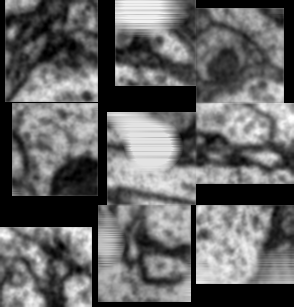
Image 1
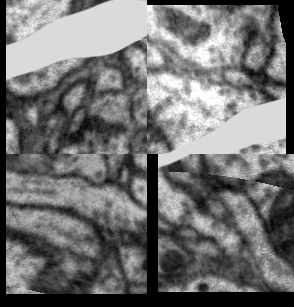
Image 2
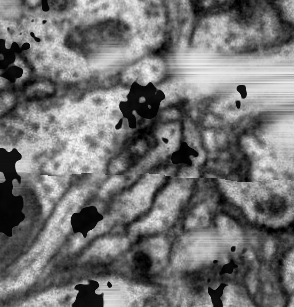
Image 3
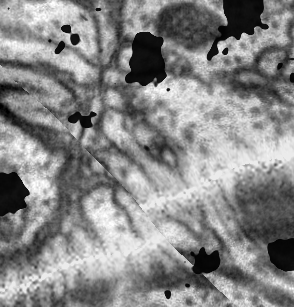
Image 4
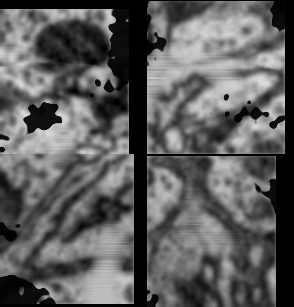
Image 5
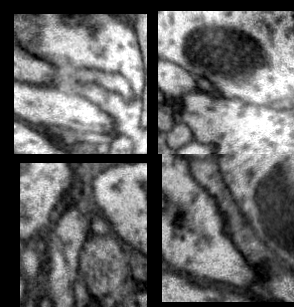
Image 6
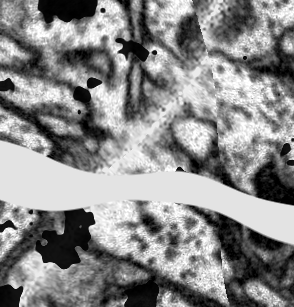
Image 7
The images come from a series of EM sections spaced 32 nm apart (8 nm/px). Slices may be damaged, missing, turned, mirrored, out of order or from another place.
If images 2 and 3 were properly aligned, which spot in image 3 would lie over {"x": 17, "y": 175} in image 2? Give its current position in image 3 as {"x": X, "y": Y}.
{"x": 276, "y": 48}

